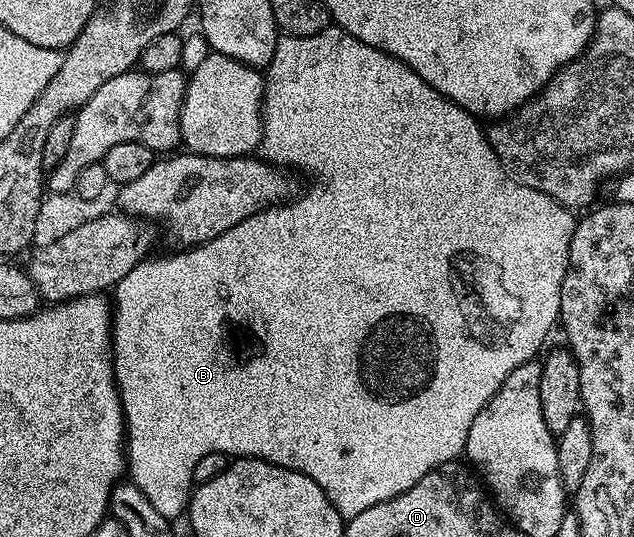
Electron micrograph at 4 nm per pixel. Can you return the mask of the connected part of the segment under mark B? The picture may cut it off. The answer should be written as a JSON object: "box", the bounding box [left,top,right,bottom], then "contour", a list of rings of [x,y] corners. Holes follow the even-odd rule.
{"box":[111,24,576,520],"contour":[[[334,24],[328,25],[327,29],[317,32],[313,36],[304,38],[280,37],[278,44],[275,45],[275,55],[271,65],[265,70],[265,85],[263,87],[262,101],[263,115],[263,138],[261,143],[261,154],[264,159],[278,164],[284,168],[294,168],[296,171],[304,170],[307,174],[315,177],[316,186],[302,196],[294,200],[270,206],[268,210],[259,210],[253,216],[241,220],[229,232],[221,232],[208,242],[201,242],[197,246],[180,249],[180,254],[167,254],[164,258],[148,257],[146,260],[137,264],[129,276],[125,276],[113,287],[114,301],[117,303],[117,309],[113,314],[113,325],[111,328],[111,356],[115,364],[115,382],[119,385],[119,399],[123,405],[123,425],[125,427],[125,470],[129,475],[130,481],[135,483],[141,492],[145,492],[145,500],[161,512],[168,520],[175,520],[179,513],[184,513],[185,507],[189,502],[189,495],[193,490],[191,477],[193,468],[201,456],[210,454],[226,454],[235,458],[263,458],[267,462],[273,463],[281,468],[289,468],[293,472],[301,472],[325,492],[329,504],[337,508],[337,512],[342,518],[349,519],[357,516],[357,512],[365,512],[365,508],[373,508],[373,504],[381,504],[398,494],[404,494],[421,476],[433,472],[438,466],[443,466],[447,462],[454,462],[466,451],[467,437],[469,428],[473,428],[473,420],[477,420],[477,412],[489,404],[489,400],[505,384],[505,380],[515,368],[521,368],[521,364],[532,361],[536,357],[535,353],[543,346],[543,341],[547,338],[547,333],[551,329],[556,329],[559,322],[559,309],[561,308],[561,294],[559,293],[559,283],[567,271],[567,261],[569,260],[569,244],[575,231],[576,215],[568,207],[562,206],[557,200],[545,196],[545,192],[537,192],[537,188],[529,188],[524,182],[511,177],[507,169],[499,163],[499,157],[492,146],[484,127],[477,121],[470,110],[462,110],[455,102],[450,102],[443,94],[439,94],[429,84],[421,80],[414,70],[402,62],[395,61],[393,56],[357,40],[349,32],[345,32],[340,26]],[[239,294],[251,294],[247,302],[239,306]],[[223,318],[227,318],[227,342],[223,342]],[[251,334],[259,338],[259,350],[272,362],[263,362],[258,366],[251,362]],[[283,354],[291,354],[291,363],[283,362]]]}

